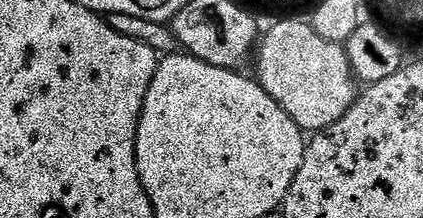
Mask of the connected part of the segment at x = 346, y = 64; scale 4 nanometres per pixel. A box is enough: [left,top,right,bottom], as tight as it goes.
[256,19,360,133]

